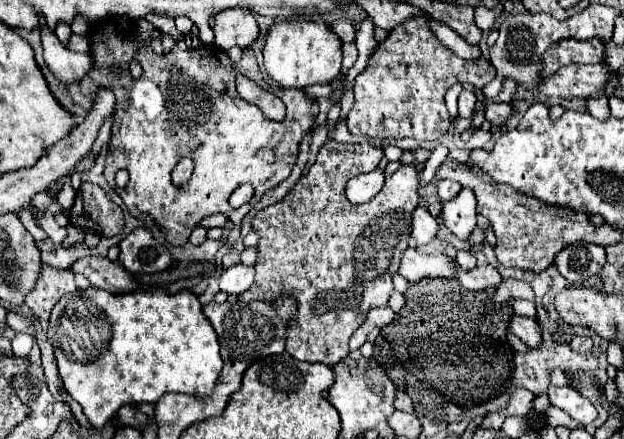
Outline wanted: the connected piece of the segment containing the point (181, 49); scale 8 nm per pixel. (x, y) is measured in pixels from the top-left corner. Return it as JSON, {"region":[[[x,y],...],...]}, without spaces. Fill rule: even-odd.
{"region":[[[128,16],[104,18],[104,22],[90,24],[92,68],[80,80],[80,92],[96,100],[98,90],[110,88],[116,96],[112,140],[104,166],[106,182],[124,200],[134,218],[150,216],[170,244],[184,246],[202,218],[220,212],[234,224],[240,224],[268,190],[290,176],[298,146],[318,116],[318,102],[304,90],[276,86],[278,98],[286,104],[286,118],[282,122],[268,120],[258,106],[248,104],[236,92],[238,74],[272,90],[272,86],[264,82],[250,48],[244,50],[240,62],[232,62],[224,50],[208,48],[212,44],[188,48],[184,40],[176,42],[168,54],[158,58],[154,58],[150,44],[140,46],[130,58],[144,64],[144,74],[136,80],[126,70],[128,64],[124,64],[124,42],[134,42],[132,32],[126,30],[126,26],[134,30],[132,24],[136,22]],[[116,62],[120,64],[118,74],[110,70]],[[182,158],[192,158],[196,168],[186,184],[174,186],[170,172]],[[120,168],[130,174],[124,188],[118,188],[114,182],[114,174]],[[238,184],[252,184],[254,198],[250,204],[234,210],[228,198]]]}

